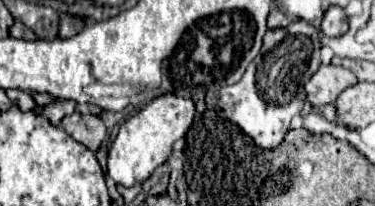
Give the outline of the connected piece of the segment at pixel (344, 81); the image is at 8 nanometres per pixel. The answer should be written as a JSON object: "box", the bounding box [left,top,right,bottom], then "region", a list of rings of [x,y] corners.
{"box":[306,65,358,107],"region":[[[320,65],[320,69],[306,83],[306,95],[312,107],[322,107],[326,103],[334,103],[346,87],[356,83],[358,79],[352,71],[336,65]]]}

